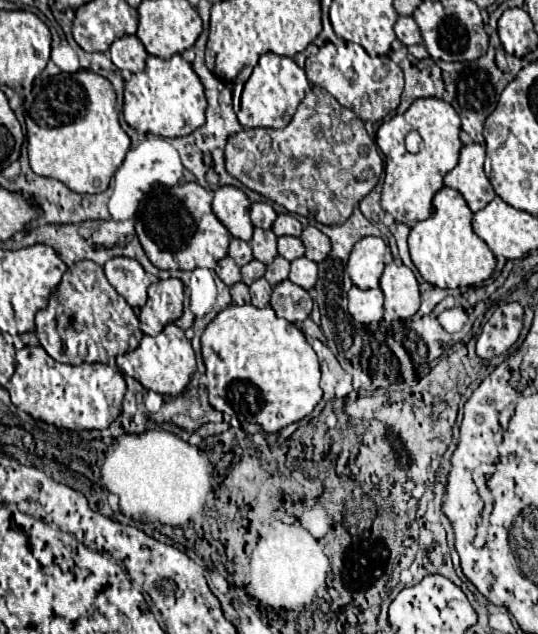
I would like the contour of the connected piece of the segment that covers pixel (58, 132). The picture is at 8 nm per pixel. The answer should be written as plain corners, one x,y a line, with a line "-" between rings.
87,70
35,80
25,94
25,128
33,172
55,178
77,194
105,192
131,146
119,124
111,82

